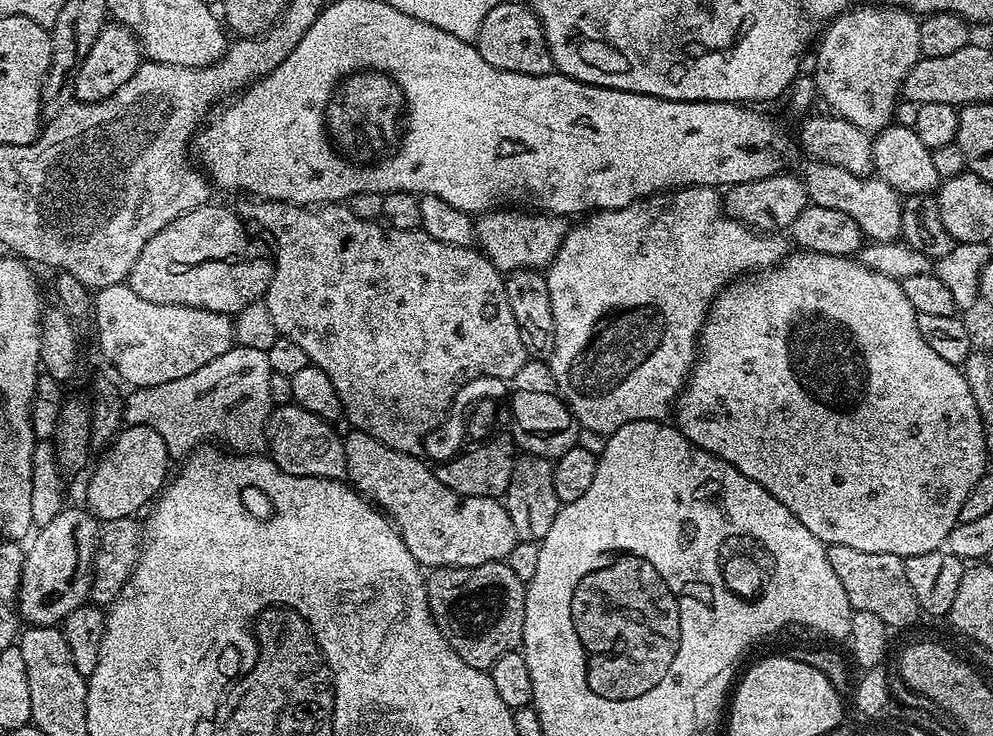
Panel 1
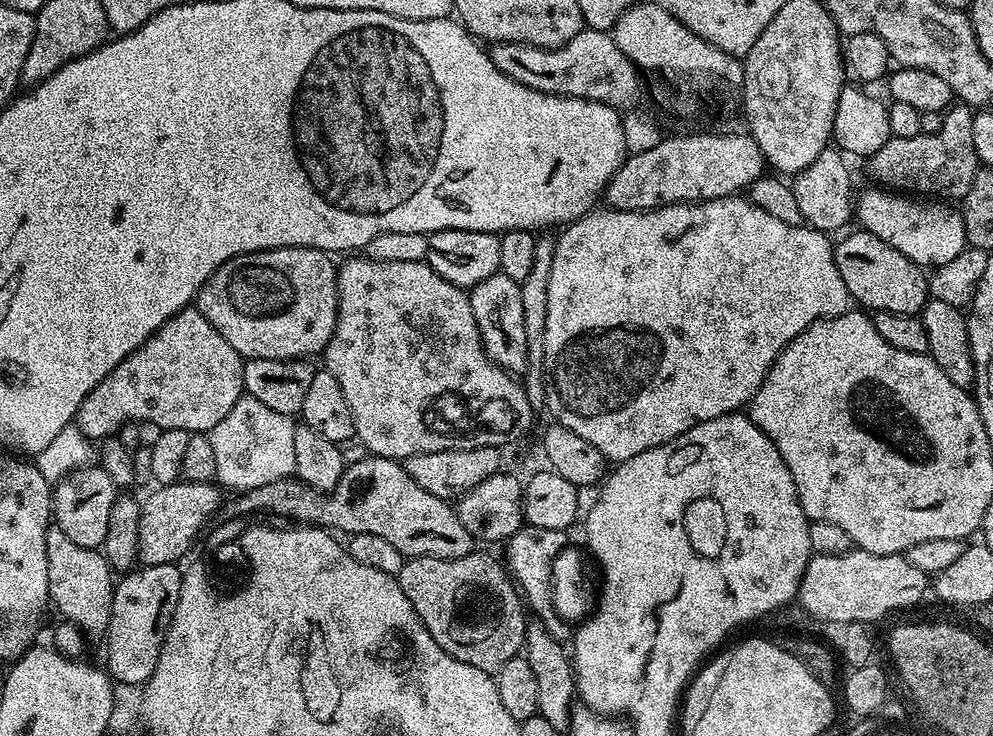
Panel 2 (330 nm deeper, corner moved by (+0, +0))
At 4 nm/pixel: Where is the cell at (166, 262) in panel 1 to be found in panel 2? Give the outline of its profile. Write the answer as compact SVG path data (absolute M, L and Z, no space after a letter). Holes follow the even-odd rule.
M272 248L268 252L251 252L245 256L235 256L222 266L218 266L218 270L214 270L212 277L201 286L200 293L196 295L194 306L206 318L206 322L210 322L210 326L214 326L214 330L218 330L218 334L222 334L222 338L226 338L226 342L230 342L230 346L234 346L234 350L238 350L238 354L245 360L254 358L302 360L313 358L312 356L319 357L330 342L336 325L336 303L338 302L336 274L338 268L335 263L332 265L332 260L333 257L329 253L319 252L316 248Z

